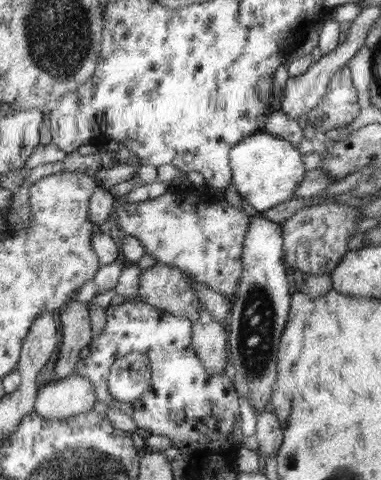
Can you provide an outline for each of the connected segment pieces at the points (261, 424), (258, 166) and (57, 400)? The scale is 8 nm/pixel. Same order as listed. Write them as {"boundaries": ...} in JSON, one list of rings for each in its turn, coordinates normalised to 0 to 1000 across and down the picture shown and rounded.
{"boundaries":[[[[682,852],[675,863],[672,913],[680,925],[675,935],[688,958],[727,946],[743,925],[740,883],[732,871],[698,852]]],[[[690,269],[617,300],[604,325],[606,358],[614,363],[606,379],[633,413],[648,417],[677,442],[693,442],[772,413],[777,392],[806,356],[793,321],[764,294],[719,283]]],[[[192,775],[176,788],[105,804],[87,854],[115,873],[171,873],[241,856],[249,842],[252,823],[241,794]]]]}

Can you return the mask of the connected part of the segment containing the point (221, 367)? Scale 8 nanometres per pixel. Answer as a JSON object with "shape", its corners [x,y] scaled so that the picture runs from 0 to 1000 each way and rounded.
{"shape":[[[554,660],[514,667],[501,715],[546,769],[546,779],[562,783],[591,775],[593,746],[601,746],[593,721],[604,717],[604,708],[593,708],[583,673]]]}

